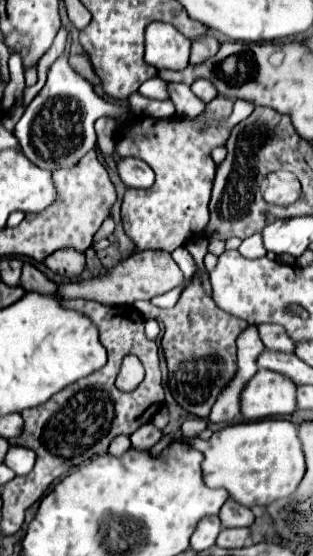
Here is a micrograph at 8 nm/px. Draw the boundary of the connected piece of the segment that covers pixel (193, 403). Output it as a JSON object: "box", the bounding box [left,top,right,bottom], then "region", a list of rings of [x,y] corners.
{"box":[134,283,248,419],"region":[[[190,283],[172,309],[160,309],[143,300],[136,301],[134,306],[145,319],[162,321],[165,326],[162,349],[168,363],[168,387],[172,389],[174,399],[188,413],[208,419],[218,393],[238,369],[236,337],[248,327],[248,323],[216,307],[214,299],[204,293],[198,283]]]}

